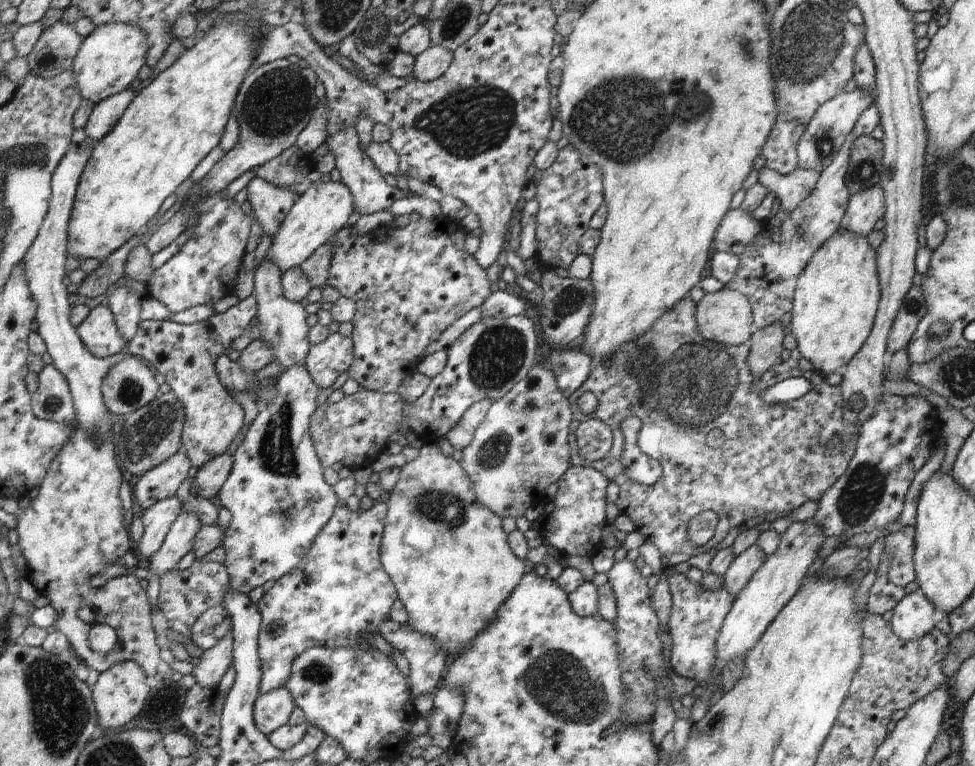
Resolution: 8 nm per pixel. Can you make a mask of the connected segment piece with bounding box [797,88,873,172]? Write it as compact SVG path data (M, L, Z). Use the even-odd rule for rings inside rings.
M855 88L849 94L841 92L837 98L821 104L821 108L817 108L817 112L809 120L805 132L797 142L797 170L817 170L817 172L825 170L839 152L839 148L843 146L845 136L849 136L849 132L853 130L859 114L871 104L873 104L871 96L867 92L861 92L859 88Z

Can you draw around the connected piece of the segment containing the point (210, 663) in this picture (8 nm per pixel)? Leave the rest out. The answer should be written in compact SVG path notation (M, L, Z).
M233 632L229 636L225 636L217 648L211 648L207 652L203 652L201 662L193 664L195 668L195 676L197 682L209 690L215 690L225 674L229 672L229 668L235 664L235 636Z

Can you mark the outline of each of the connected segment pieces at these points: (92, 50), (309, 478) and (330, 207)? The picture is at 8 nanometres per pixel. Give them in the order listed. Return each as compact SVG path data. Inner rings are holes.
M105 24L95 28L81 48L81 54L75 58L77 64L73 66L73 72L77 74L77 86L81 88L81 94L85 100L91 100L95 104L101 104L103 100L109 100L115 94L121 94L129 90L131 82L139 76L141 68L149 62L149 34L137 26L137 24Z
M307 366L289 368L279 376L279 398L273 406L259 412L259 416L249 426L249 432L235 452L233 474L227 484L219 492L221 506L233 514L231 526L225 534L225 566L231 574L233 590L241 594L249 594L255 586L263 586L267 580L281 580L289 572L297 570L305 556L311 552L317 536L321 536L323 528L333 520L339 496L335 486L329 486L323 478L323 462L317 454L317 446L311 434L313 414L317 412L317 396L321 386L311 376Z
M319 182L313 184L295 206L291 206L291 212L281 226L279 234L273 238L273 244L269 248L267 260L273 260L279 264L283 272L301 268L319 248L325 244L331 244L333 238L347 226L349 216L357 210L357 200L353 196L353 190L349 184L341 182Z

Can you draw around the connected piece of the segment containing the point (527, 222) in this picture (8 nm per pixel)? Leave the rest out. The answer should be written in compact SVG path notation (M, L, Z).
M533 198L531 202L525 204L525 210L523 210L523 216L521 216L521 234L519 234L519 250L517 250L517 256L527 262L529 258L535 258L539 252L539 240L537 240L537 214L541 212L541 204L537 198Z

